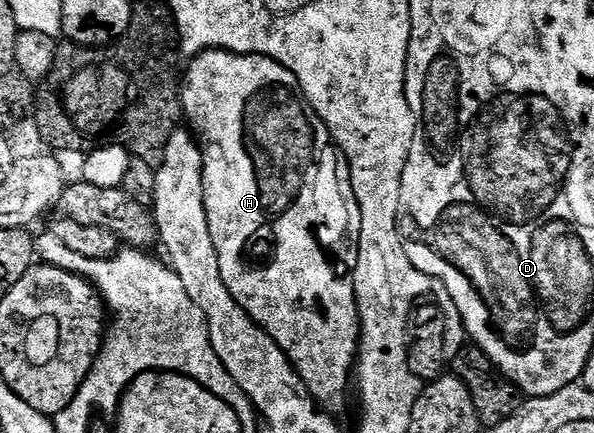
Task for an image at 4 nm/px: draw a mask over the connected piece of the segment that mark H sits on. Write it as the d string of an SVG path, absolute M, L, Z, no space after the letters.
M205 49L204 52L195 54L191 58L192 61L188 65L188 74L183 74L182 77L182 113L192 126L190 126L191 132L194 134L195 140L198 142L198 148L202 158L202 164L204 167L204 206L206 207L206 219L208 220L208 226L210 227L210 239L214 243L214 251L218 255L218 267L220 268L220 274L222 275L222 283L226 283L226 287L230 291L230 295L235 299L239 305L248 313L248 316L274 339L274 343L278 343L278 347L284 354L287 355L288 361L294 368L296 368L296 374L302 379L302 383L307 387L308 394L312 396L313 401L319 403L321 406L328 407L331 401L336 401L344 392L348 389L348 381L353 380L354 366L358 360L358 350L360 348L360 312L356 306L356 292L354 291L354 283L352 281L352 274L355 271L356 260L359 255L359 237L360 228L362 227L362 215L360 214L360 208L358 207L358 199L351 192L346 192L340 186L340 173L342 177L342 169L336 166L336 157L338 161L338 153L335 148L332 149L320 149L320 145L316 142L316 137L312 134L312 125L308 122L309 114L306 112L305 106L301 104L297 97L297 83L296 76L291 73L286 67L282 67L277 61L271 61L268 57L263 57L257 53L228 53L224 49Z

